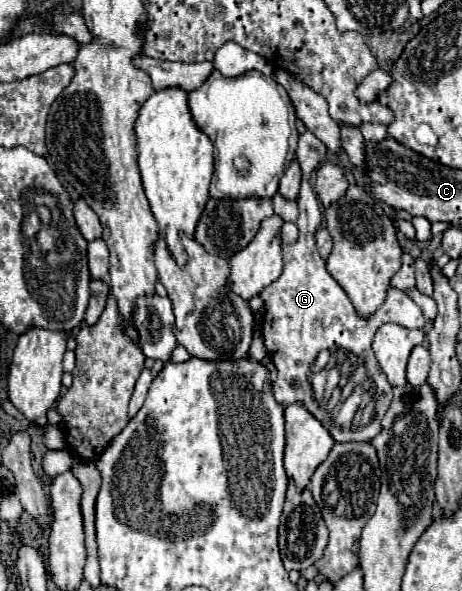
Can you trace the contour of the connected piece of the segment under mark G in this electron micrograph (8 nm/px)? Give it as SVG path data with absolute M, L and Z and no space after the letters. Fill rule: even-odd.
M309 131L299 135L297 161L299 161L301 173L303 173L301 193L297 199L299 239L293 245L283 243L283 263L285 263L283 273L275 283L265 287L261 293L261 299L265 301L263 339L265 339L267 351L277 367L277 381L273 383L275 401L281 407L287 407L287 405L299 401L305 405L305 409L309 409L309 413L313 413L313 417L317 417L325 425L325 429L329 429L331 437L337 443L351 443L351 441L361 443L361 441L371 441L381 431L379 421L383 419L383 415L387 413L389 403L391 403L391 385L387 383L387 377L381 371L381 367L377 365L377 359L371 351L373 335L377 333L377 329L381 325L389 323L389 321L393 321L405 329L423 329L425 317L423 317L421 309L405 293L401 293L399 289L393 289L393 287L389 289L385 303L373 315L361 317L355 311L347 293L341 289L341 285L325 269L325 261L321 259L321 255L317 253L317 247L315 247L315 231L321 223L321 207L319 207L319 201L317 201L317 197L311 189L311 183L309 183L311 173L325 157L327 157L327 147L323 141L319 141ZM321 349L347 349L347 351L363 357L365 369L369 369L369 377L373 377L375 389L377 389L377 413L373 415L373 421L369 421L369 425L365 425L365 429L341 429L339 425L335 425L335 421L329 417L329 413L325 413L325 409L321 409L317 405L317 401L313 399L309 373L311 373L311 365Z

